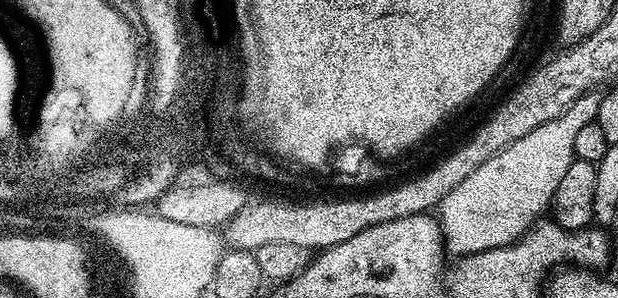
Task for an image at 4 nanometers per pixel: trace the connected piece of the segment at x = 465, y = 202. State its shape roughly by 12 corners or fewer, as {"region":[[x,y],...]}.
{"region":[[601,93],[491,156],[438,205],[453,257],[549,211]]}

